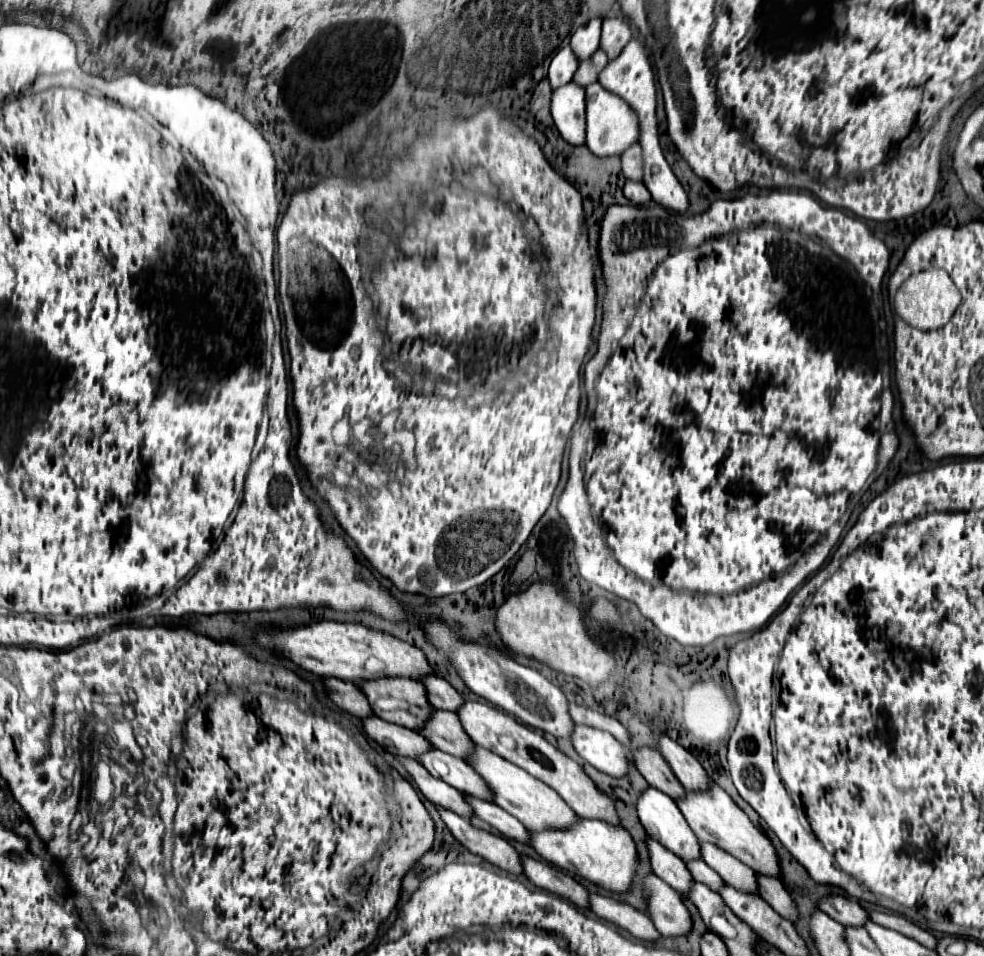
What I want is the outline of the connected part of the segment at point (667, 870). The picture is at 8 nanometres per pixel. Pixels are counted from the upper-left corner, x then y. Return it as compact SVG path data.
M648 834L644 838L644 844L648 848L650 864L652 864L654 874L660 876L676 892L686 894L688 888L690 888L690 882L692 882L692 874L688 872L686 864L676 854L670 854L670 850L666 846L652 840Z

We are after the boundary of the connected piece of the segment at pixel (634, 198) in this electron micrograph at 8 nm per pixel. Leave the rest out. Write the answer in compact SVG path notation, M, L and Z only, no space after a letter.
M626 180L624 196L634 204L646 204L650 200L650 194L648 194L646 186L642 182L632 182L632 180Z

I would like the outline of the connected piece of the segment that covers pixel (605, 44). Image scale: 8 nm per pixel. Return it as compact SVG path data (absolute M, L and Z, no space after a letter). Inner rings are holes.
M614 14L610 18L604 18L600 48L604 48L604 52L608 54L610 60L620 54L620 50L628 44L630 38L632 38L632 30L624 16Z

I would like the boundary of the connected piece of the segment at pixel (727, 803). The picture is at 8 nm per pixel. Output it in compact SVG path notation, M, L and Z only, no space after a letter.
M712 782L712 786L704 792L686 790L686 794L682 798L678 798L676 804L678 804L680 812L684 814L688 826L698 836L698 840L712 842L712 844L720 846L722 850L728 850L732 856L736 856L738 860L742 860L744 864L748 864L752 870L756 870L760 874L766 874L766 876L780 874L778 856L776 856L776 850L770 844L770 840L750 822L750 818L738 808L738 804L716 782Z

